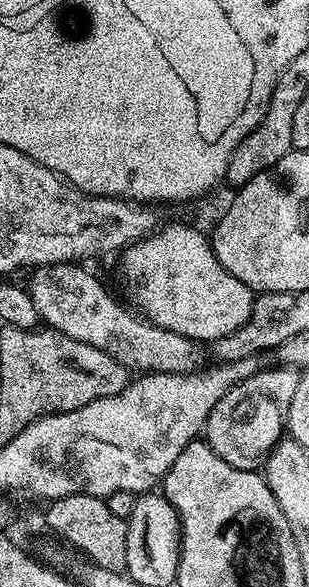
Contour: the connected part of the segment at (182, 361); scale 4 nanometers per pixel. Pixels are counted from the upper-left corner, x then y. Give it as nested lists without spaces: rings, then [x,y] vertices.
[[[66,262],[64,264],[52,264],[35,266],[32,270],[32,277],[28,282],[28,288],[32,295],[32,301],[36,306],[39,320],[49,328],[68,335],[69,338],[77,339],[90,346],[100,347],[106,353],[112,355],[118,363],[128,371],[147,373],[174,373],[184,374],[198,372],[203,366],[202,349],[199,342],[194,342],[190,337],[182,336],[179,333],[160,328],[137,314],[134,314],[128,307],[120,305],[104,287],[103,283],[90,272],[86,271],[81,264]]]

